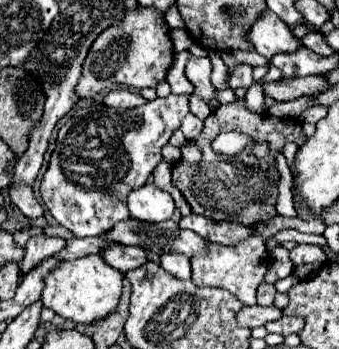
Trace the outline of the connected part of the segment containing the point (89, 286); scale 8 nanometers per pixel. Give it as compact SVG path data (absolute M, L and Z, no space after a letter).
M87 255L81 259L61 263L55 271L51 271L45 277L41 301L45 307L53 309L63 319L69 319L77 325L91 325L117 311L121 291L123 291L123 273L109 267L101 255Z

